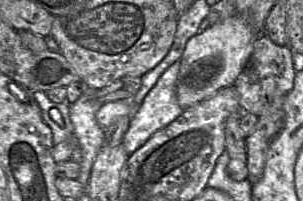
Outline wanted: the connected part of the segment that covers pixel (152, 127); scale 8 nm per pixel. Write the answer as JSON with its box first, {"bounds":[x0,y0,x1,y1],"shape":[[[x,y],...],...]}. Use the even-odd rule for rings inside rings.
{"bounds":[122,61,184,155],"shape":[[[179,61],[169,66],[145,96],[138,111],[132,115],[122,142],[129,155],[184,112],[176,97],[179,68]]]}

